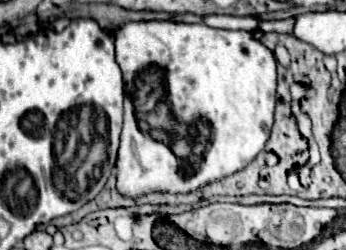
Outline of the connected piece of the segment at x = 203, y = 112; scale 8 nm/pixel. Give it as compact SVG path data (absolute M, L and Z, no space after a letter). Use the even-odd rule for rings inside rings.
M130 21L120 25L114 33L116 43L116 63L122 69L126 83L126 99L124 99L124 129L120 135L120 149L118 149L118 191L128 197L138 197L150 191L170 191L170 193L186 193L196 191L206 183L232 175L246 167L262 149L270 137L270 129L274 123L274 103L276 103L276 59L270 49L266 49L260 41L252 39L248 31L224 31L212 29L204 23L172 23L172 21ZM156 67L164 73L164 89L166 99L174 117L180 123L196 123L206 121L210 123L210 139L204 151L204 161L200 165L184 165L182 157L174 155L174 151L150 137L150 133L140 131L132 93L136 91L136 79L142 75L144 69Z

